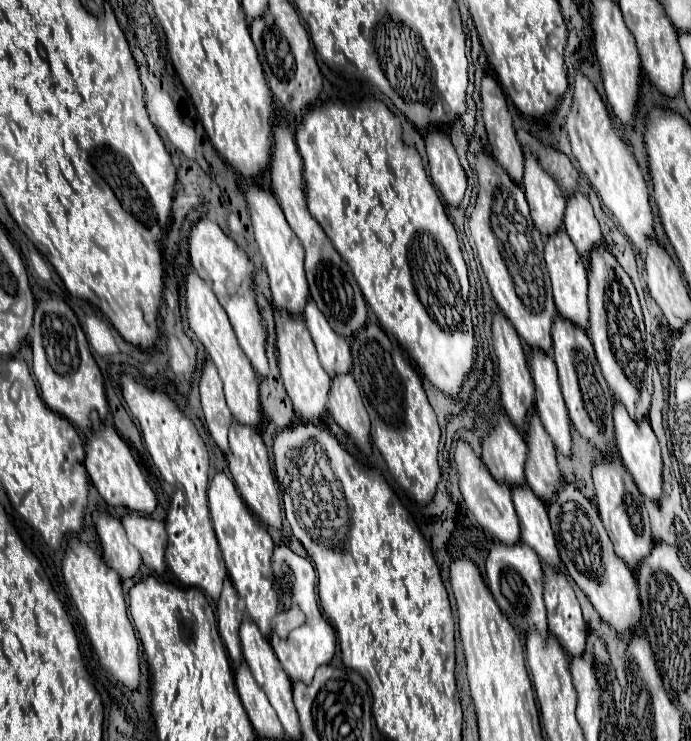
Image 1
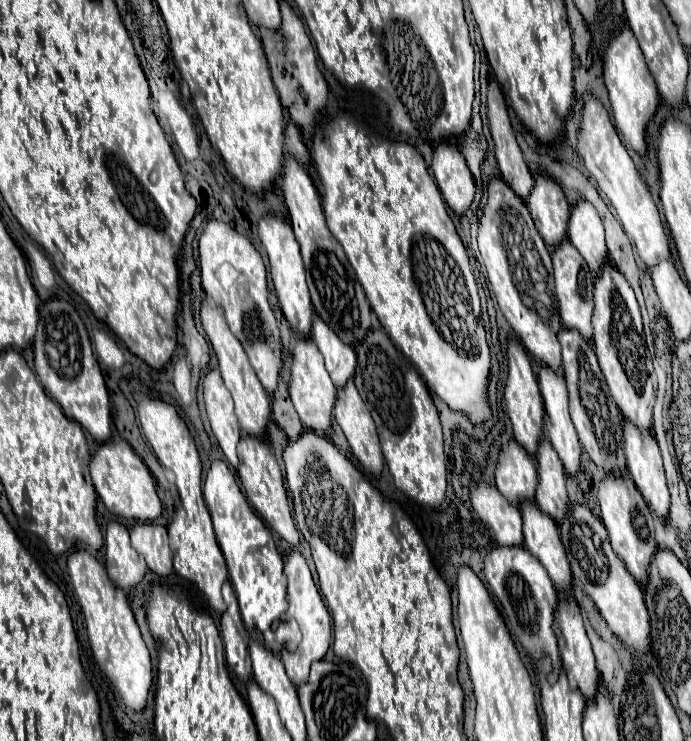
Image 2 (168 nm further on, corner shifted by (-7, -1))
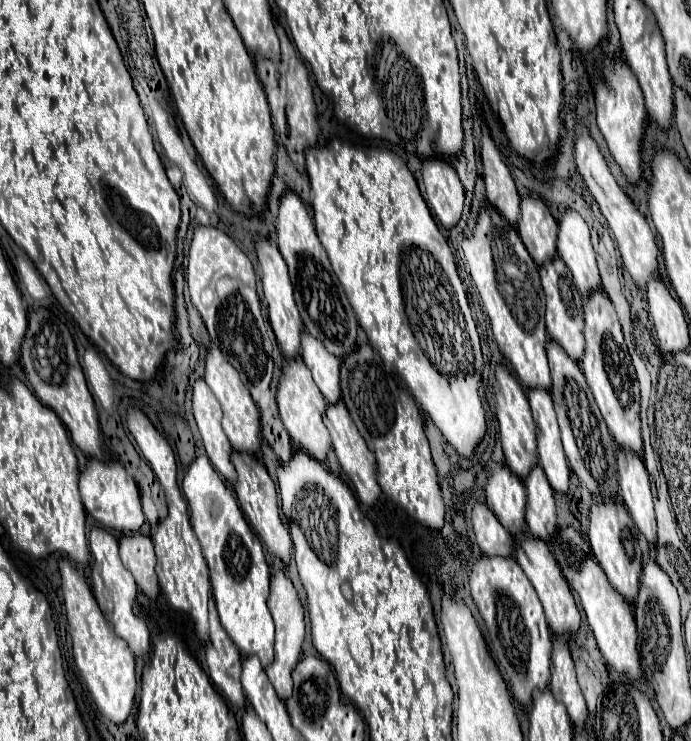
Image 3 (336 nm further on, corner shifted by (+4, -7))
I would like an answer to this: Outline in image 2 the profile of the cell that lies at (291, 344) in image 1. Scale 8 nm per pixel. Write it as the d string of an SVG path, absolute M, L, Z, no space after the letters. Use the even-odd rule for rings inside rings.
M296 337L292 345L292 381L290 381L290 399L296 407L296 413L300 415L300 421L306 429L312 429L314 433L326 435L332 429L332 407L336 401L336 387L332 385L332 379L328 377L328 371L324 369L324 359L320 357L320 351L316 349L316 343L310 339Z

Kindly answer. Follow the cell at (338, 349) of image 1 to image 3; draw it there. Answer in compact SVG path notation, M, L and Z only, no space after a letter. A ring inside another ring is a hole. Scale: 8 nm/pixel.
M307 331L301 335L301 355L305 365L311 369L317 387L321 389L327 403L337 403L339 389L339 367L341 359L325 351L325 345L319 339L313 339Z

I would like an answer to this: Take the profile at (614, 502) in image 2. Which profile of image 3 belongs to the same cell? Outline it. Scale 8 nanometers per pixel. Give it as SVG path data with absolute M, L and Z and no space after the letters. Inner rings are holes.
M605 501L605 503L597 503L591 507L591 515L589 515L589 543L593 549L595 559L599 561L599 565L603 567L609 583L631 603L637 597L639 591L639 579L641 579L641 557L637 555L637 559L629 559L621 541L621 527L619 527L619 519L617 519L617 507L613 501Z

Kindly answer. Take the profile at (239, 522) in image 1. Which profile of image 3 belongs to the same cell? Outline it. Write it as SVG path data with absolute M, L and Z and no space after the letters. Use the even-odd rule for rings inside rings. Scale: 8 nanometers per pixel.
M201 455L191 463L183 479L181 491L189 503L191 525L197 533L197 539L209 565L213 597L217 603L221 625L225 627L233 643L239 647L241 655L257 655L263 667L267 667L273 661L273 653L267 655L263 651L273 651L275 627L267 609L271 573L265 561L263 545L251 531L235 497L215 473L207 455Z

